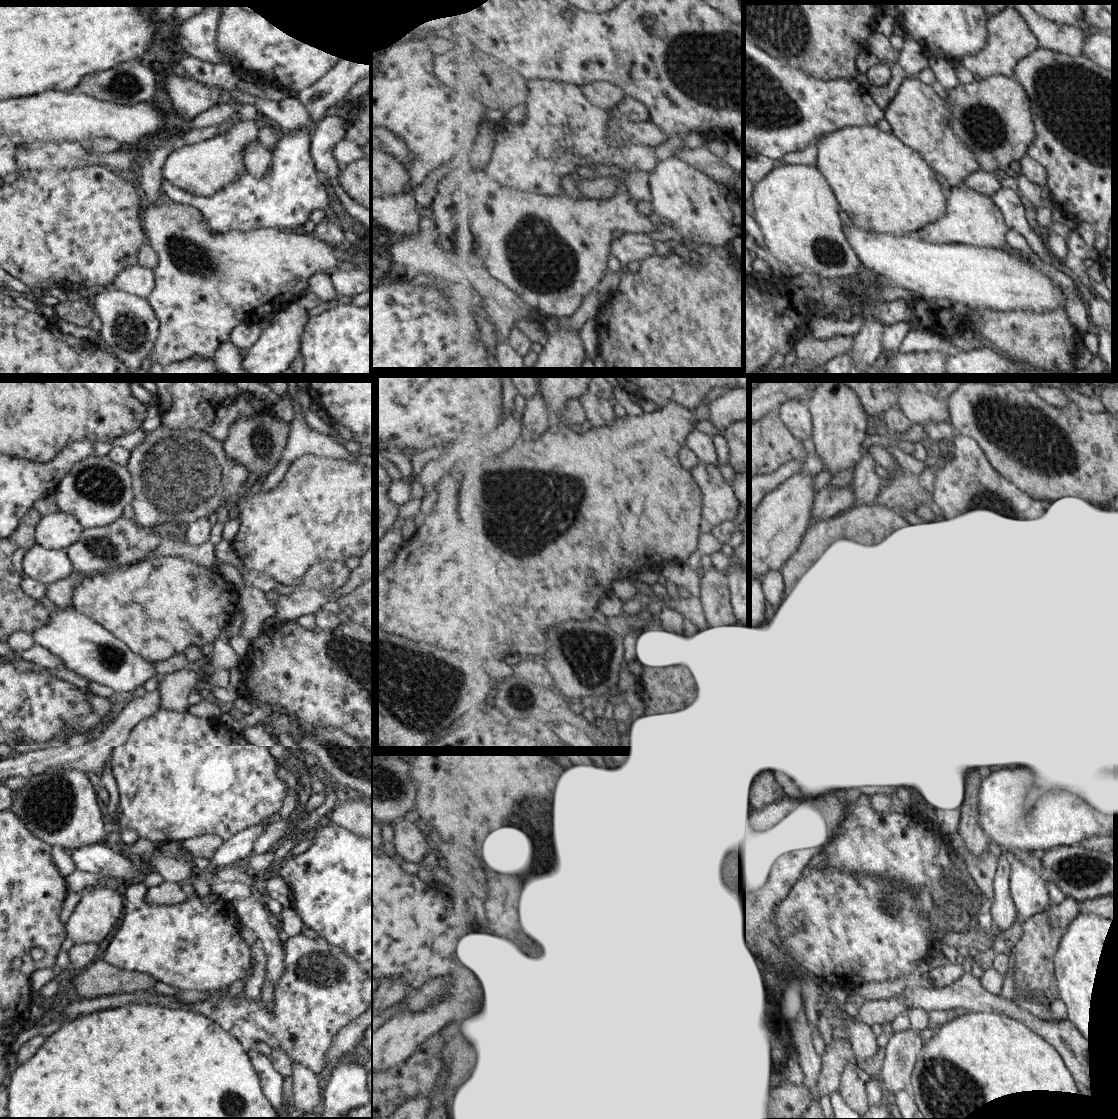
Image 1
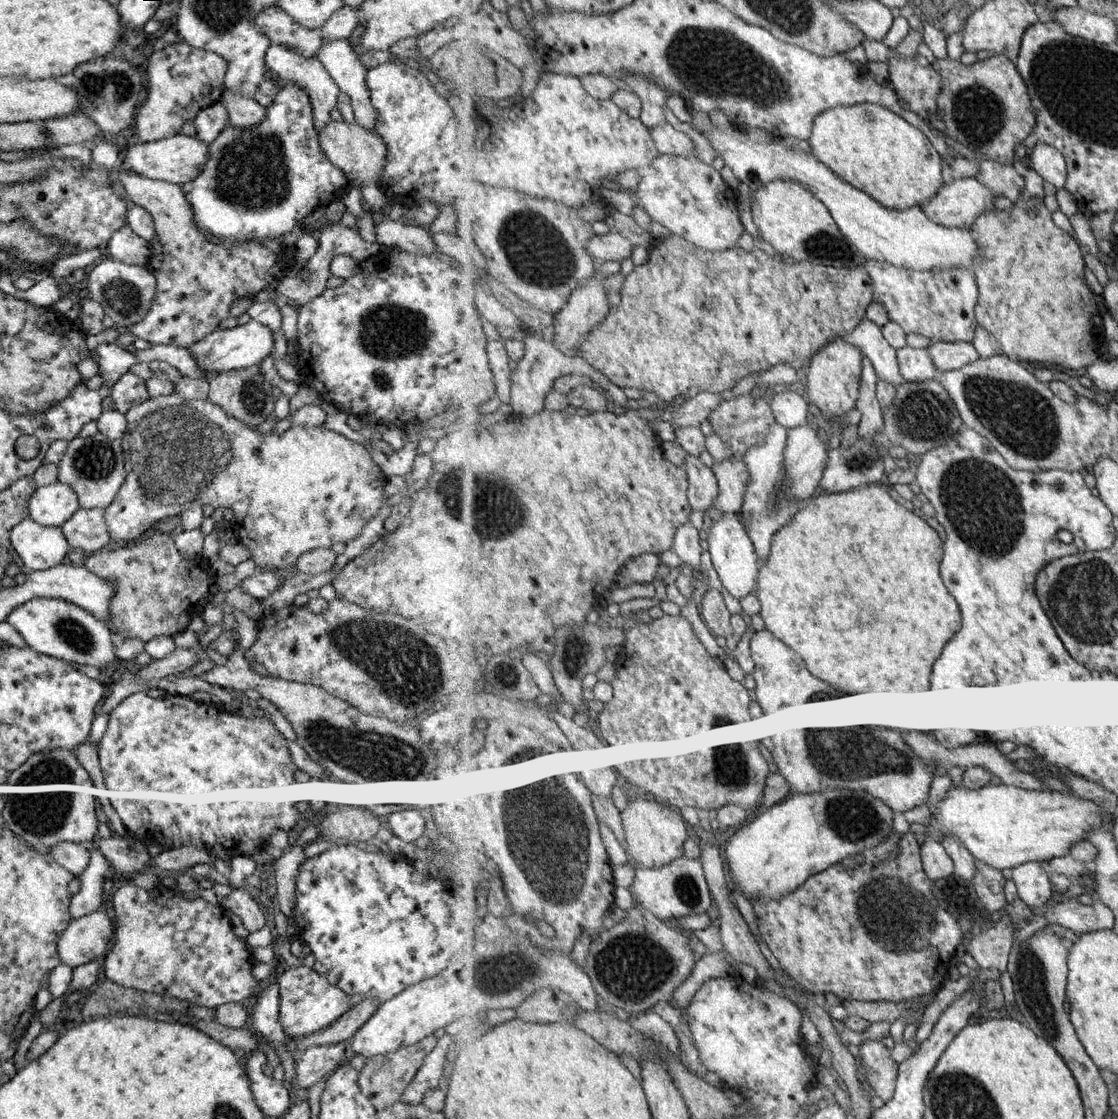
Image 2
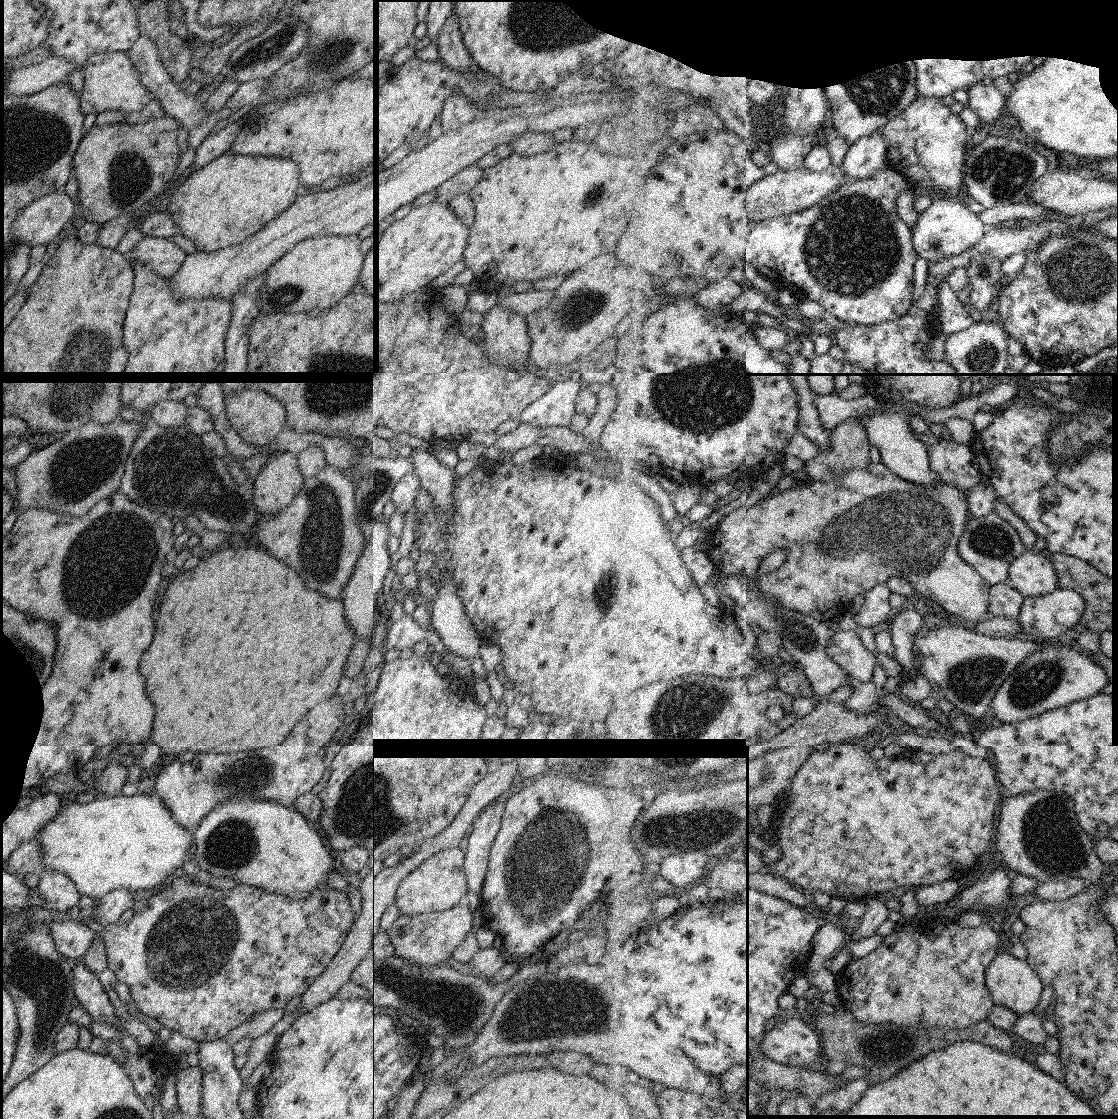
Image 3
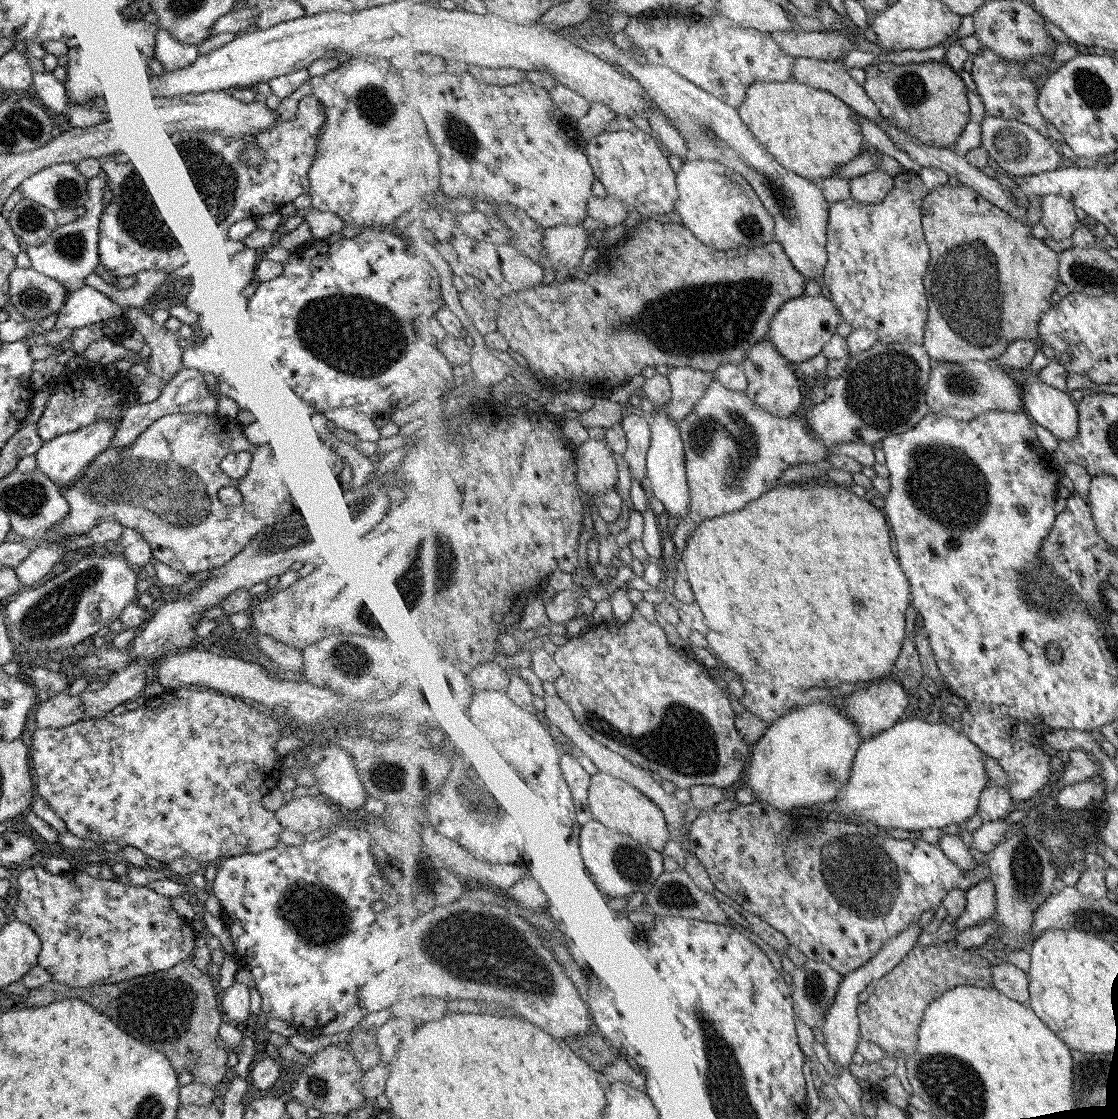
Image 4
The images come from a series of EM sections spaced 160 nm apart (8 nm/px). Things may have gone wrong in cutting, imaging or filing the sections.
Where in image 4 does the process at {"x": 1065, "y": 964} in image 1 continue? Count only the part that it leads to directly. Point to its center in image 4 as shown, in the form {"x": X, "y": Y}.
{"x": 1078, "y": 984}

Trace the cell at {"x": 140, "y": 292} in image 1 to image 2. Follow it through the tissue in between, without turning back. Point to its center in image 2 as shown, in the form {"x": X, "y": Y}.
{"x": 124, "y": 246}

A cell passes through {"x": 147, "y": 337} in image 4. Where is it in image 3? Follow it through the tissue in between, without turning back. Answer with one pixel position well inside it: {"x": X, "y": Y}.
{"x": 849, "y": 450}

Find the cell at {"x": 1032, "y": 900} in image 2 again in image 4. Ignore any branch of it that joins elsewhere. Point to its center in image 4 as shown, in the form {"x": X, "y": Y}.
{"x": 996, "y": 804}

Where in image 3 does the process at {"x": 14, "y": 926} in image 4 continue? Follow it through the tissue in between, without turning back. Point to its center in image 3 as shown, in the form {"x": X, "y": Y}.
{"x": 1012, "y": 983}

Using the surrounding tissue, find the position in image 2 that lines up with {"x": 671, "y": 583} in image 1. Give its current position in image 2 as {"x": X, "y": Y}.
{"x": 666, "y": 574}

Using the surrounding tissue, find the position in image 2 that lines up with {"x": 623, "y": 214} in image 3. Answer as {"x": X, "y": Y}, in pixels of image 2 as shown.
{"x": 482, "y": 150}

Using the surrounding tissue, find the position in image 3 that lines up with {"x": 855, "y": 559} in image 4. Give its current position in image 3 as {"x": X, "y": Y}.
{"x": 195, "y": 637}

